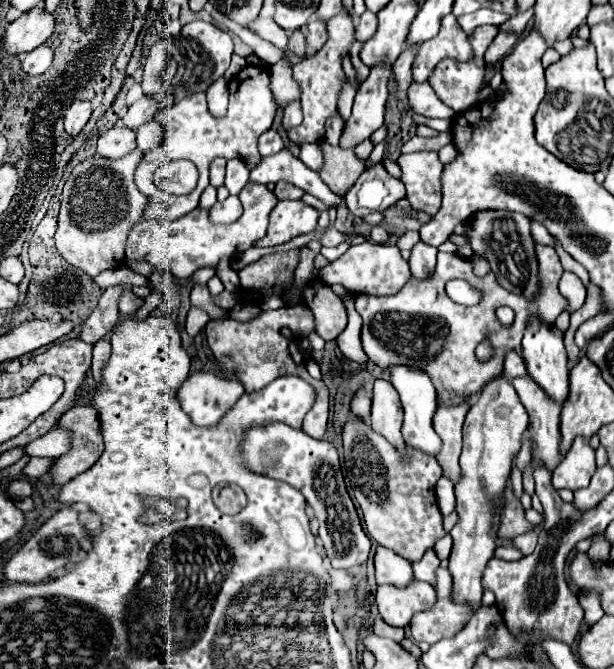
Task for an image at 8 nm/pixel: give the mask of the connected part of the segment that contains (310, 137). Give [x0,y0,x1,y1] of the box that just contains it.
[288,11,354,145]

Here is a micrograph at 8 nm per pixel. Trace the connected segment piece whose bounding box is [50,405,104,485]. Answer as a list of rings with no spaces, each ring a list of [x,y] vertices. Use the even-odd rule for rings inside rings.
[[[76,405],[60,417],[60,425],[74,431],[74,445],[54,461],[50,469],[54,483],[64,485],[98,461],[104,451],[98,420],[96,409],[88,405]]]

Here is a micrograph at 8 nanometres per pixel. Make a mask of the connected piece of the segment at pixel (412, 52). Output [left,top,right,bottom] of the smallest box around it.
[394,45,418,99]

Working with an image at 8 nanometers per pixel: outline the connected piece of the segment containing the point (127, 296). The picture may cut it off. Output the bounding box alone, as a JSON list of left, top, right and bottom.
[118,291,144,315]

